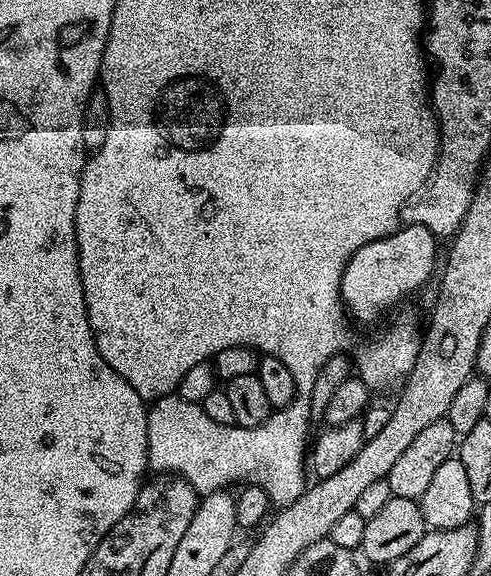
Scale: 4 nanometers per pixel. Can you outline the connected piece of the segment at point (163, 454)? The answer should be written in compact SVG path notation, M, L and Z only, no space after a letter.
M172 393L154 400L147 408L147 466L152 472L155 473L170 473L172 475L178 475L180 479L187 480L187 484L197 493L202 492L204 489L210 488L213 481L218 481L221 477L221 465L231 455L245 455L247 453L247 438L249 437L249 427L236 427L234 423L229 425L217 425L217 421L213 421L205 413L205 409L198 403L190 403L181 398L177 393Z

